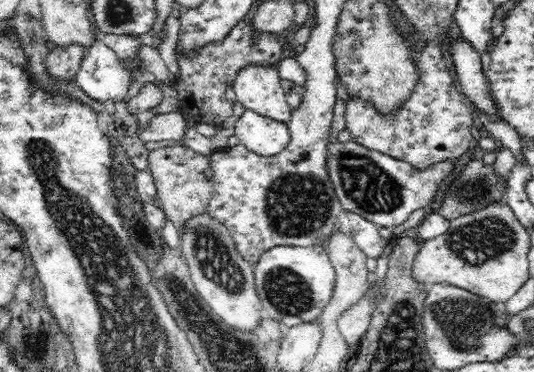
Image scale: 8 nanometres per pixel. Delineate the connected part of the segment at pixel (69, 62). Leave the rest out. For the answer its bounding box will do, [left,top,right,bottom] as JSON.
[45,44,86,81]

